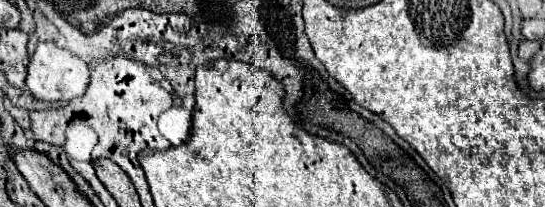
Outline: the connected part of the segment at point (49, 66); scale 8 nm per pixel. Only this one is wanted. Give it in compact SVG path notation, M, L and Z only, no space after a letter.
M53 41L39 43L35 49L35 55L29 61L27 67L27 87L31 89L35 99L41 101L71 101L75 97L81 97L89 85L89 67L83 59L73 55L65 47L57 47Z

